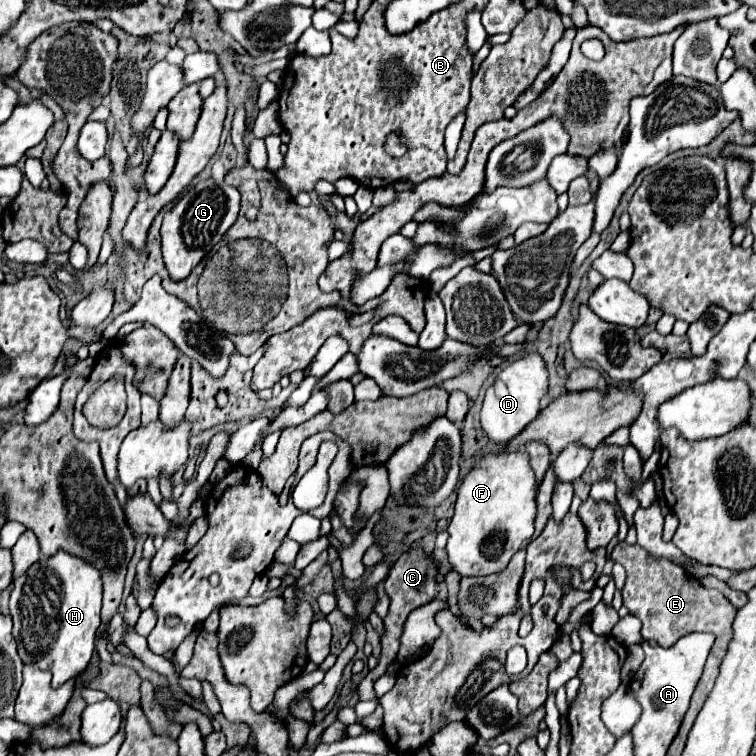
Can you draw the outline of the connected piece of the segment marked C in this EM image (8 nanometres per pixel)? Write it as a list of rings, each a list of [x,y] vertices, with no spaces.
[[[416,547],[408,549],[406,553],[402,553],[402,555],[400,555],[400,559],[392,565],[392,569],[390,569],[390,573],[388,573],[388,577],[386,577],[386,581],[384,581],[386,595],[390,595],[392,603],[390,603],[390,613],[388,613],[388,617],[384,619],[386,633],[384,633],[384,637],[382,637],[382,655],[380,655],[378,665],[376,665],[376,667],[374,667],[366,677],[364,677],[357,688],[360,699],[376,700],[376,710],[372,715],[369,715],[366,719],[360,722],[357,720],[354,707],[345,707],[338,713],[337,717],[337,719],[344,725],[348,726],[352,723],[360,723],[369,729],[375,729],[382,726],[383,708],[379,703],[379,699],[375,695],[373,688],[374,683],[380,675],[384,675],[386,665],[388,665],[392,659],[396,659],[396,653],[398,653],[398,647],[400,647],[398,637],[400,637],[400,633],[402,633],[402,625],[404,625],[404,621],[406,621],[408,613],[410,613],[410,611],[414,611],[416,607],[422,607],[422,605],[430,603],[430,601],[434,599],[434,595],[436,595],[436,591],[438,591],[438,587],[436,587],[436,577],[434,577],[434,575],[436,575],[436,563],[434,563],[428,555],[424,555],[424,551],[422,551],[422,549],[416,549]]]

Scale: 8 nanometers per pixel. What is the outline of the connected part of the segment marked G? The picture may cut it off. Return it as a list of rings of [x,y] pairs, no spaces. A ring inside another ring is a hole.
[[[198,181],[182,191],[176,205],[166,211],[162,223],[162,255],[172,281],[186,279],[192,269],[220,243],[222,235],[236,223],[240,211],[240,193],[230,185],[214,185],[208,181]]]

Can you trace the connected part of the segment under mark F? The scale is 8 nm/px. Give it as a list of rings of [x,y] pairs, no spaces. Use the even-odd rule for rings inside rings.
[[[524,451],[486,455],[460,483],[454,517],[448,525],[448,559],[460,575],[492,575],[504,571],[512,555],[534,533],[536,481]]]

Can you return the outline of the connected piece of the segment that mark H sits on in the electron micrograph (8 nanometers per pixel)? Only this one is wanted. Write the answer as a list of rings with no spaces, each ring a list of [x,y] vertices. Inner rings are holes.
[[[64,551],[34,563],[26,571],[26,577],[22,575],[14,581],[10,595],[14,639],[24,665],[50,671],[54,689],[78,677],[88,667],[94,651],[94,637],[100,627],[100,605],[102,581],[94,565]]]

